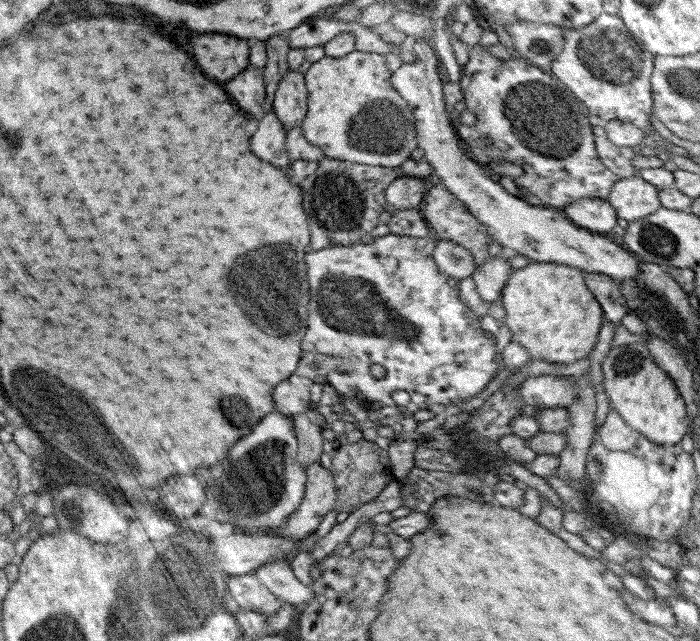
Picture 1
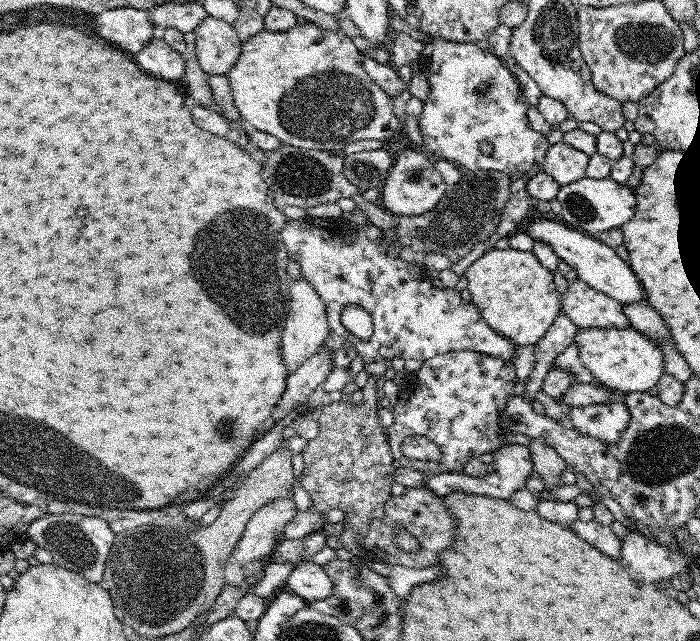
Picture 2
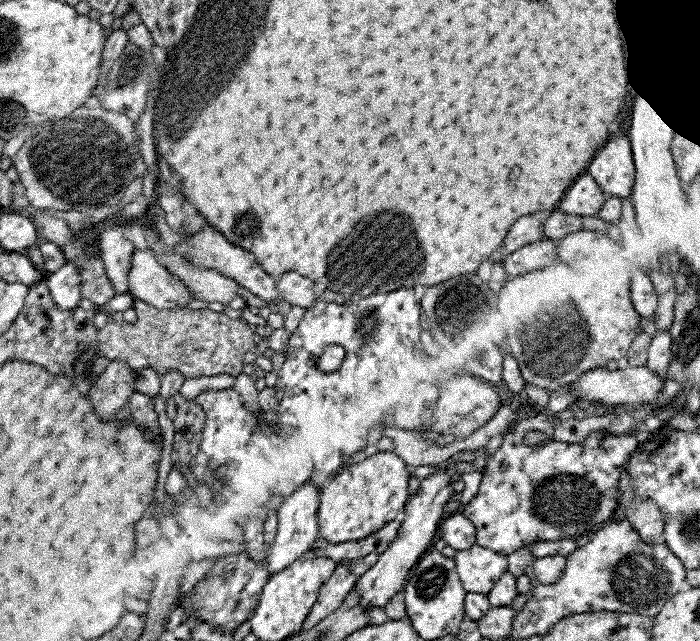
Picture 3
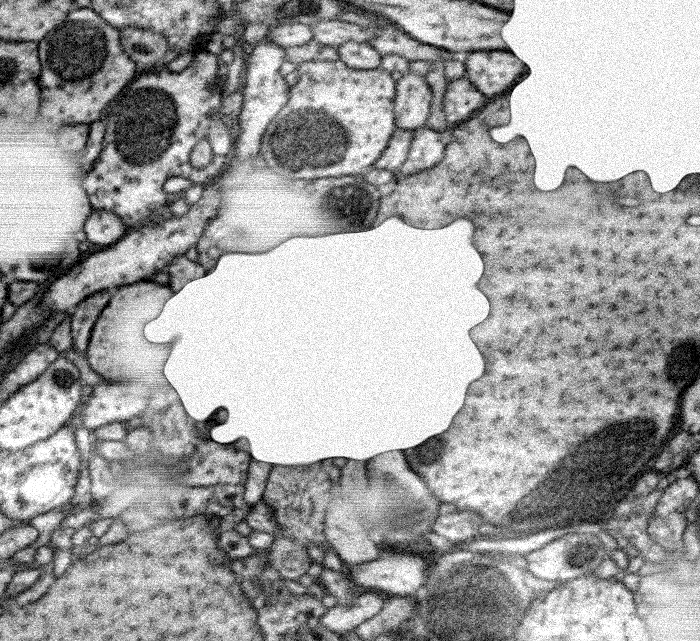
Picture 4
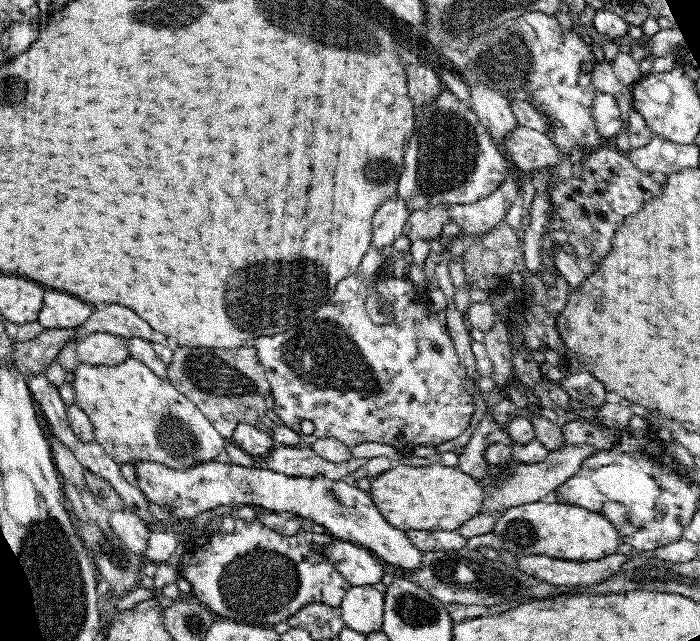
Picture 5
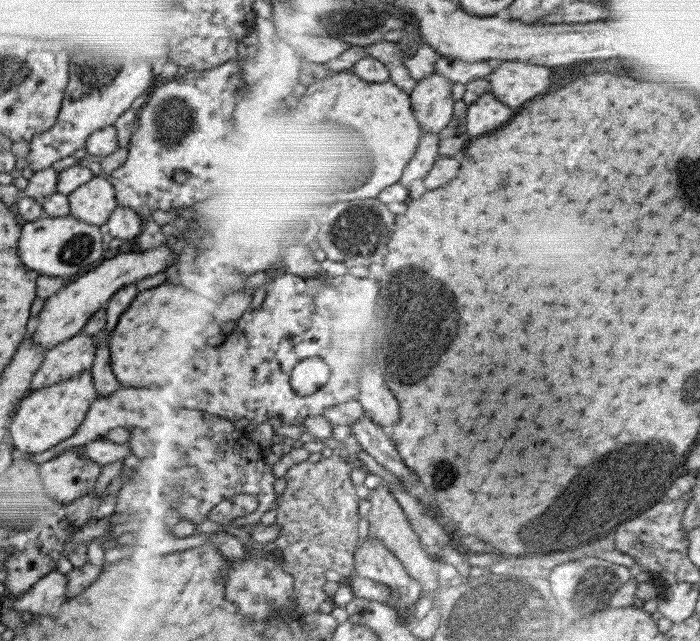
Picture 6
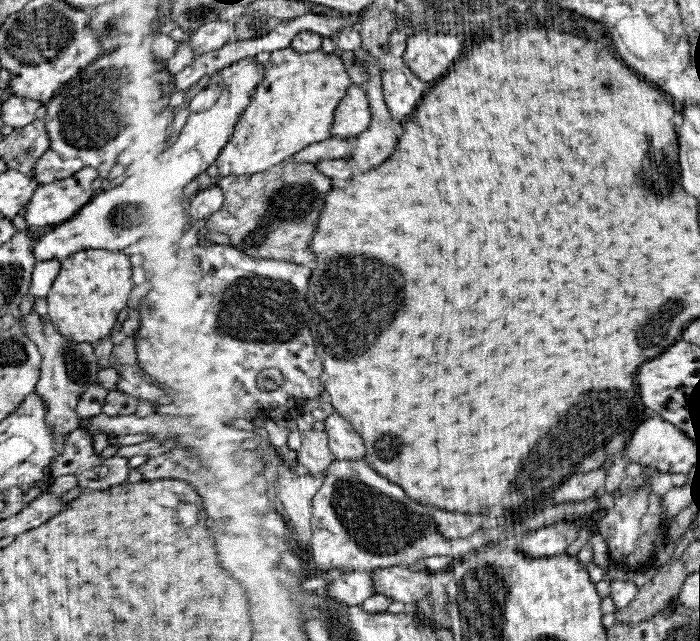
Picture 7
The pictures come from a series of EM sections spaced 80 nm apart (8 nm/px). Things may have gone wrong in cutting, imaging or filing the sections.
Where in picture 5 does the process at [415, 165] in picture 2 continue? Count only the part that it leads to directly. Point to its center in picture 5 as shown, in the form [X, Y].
[303, 462]

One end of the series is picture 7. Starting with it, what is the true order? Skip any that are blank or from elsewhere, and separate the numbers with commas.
7, 5, 1, 4, 3, 6, 2

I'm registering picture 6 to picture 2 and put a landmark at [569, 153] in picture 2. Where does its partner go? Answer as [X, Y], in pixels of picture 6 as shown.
[90, 188]

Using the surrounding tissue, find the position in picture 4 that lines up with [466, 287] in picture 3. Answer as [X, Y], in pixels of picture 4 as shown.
[365, 206]

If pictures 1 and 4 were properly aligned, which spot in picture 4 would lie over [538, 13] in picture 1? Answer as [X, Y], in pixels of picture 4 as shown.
[150, 16]

